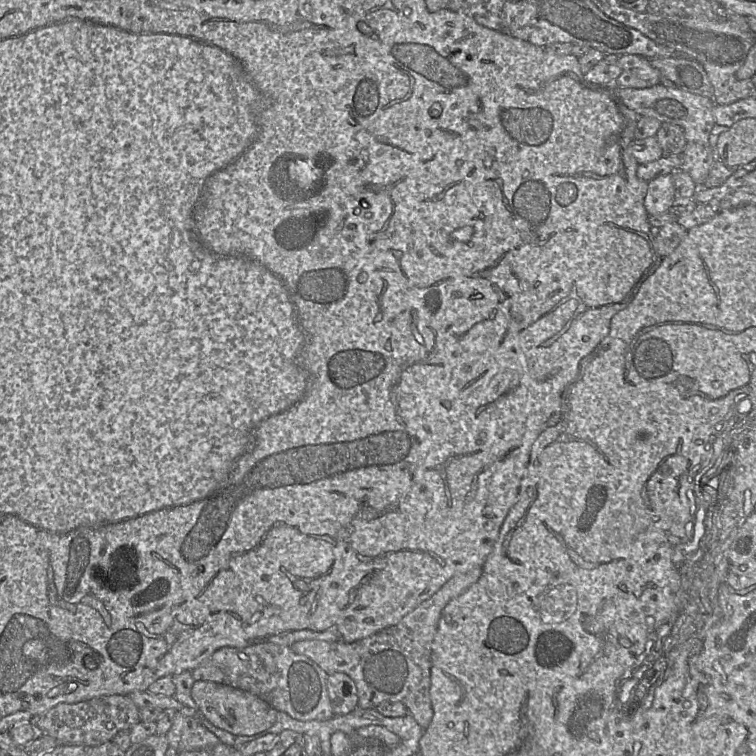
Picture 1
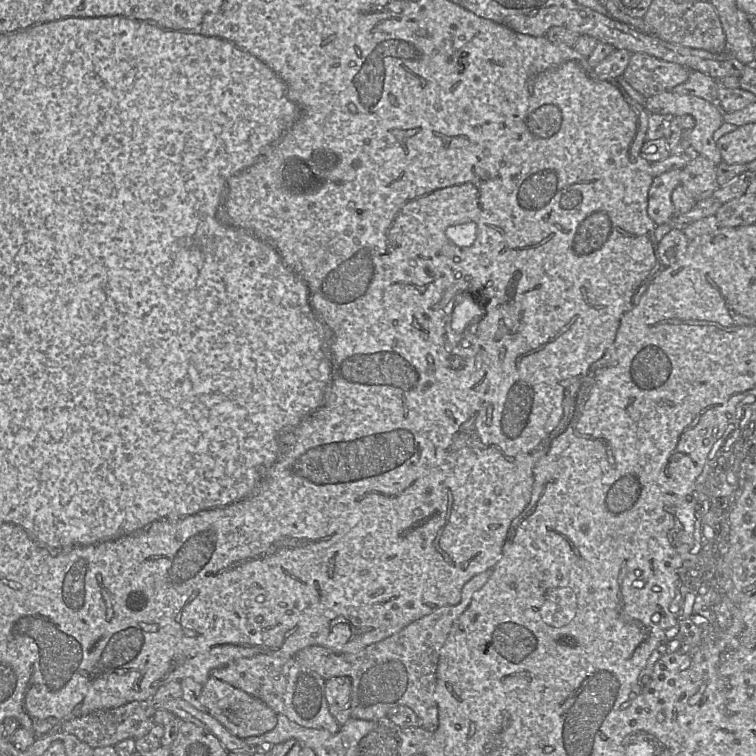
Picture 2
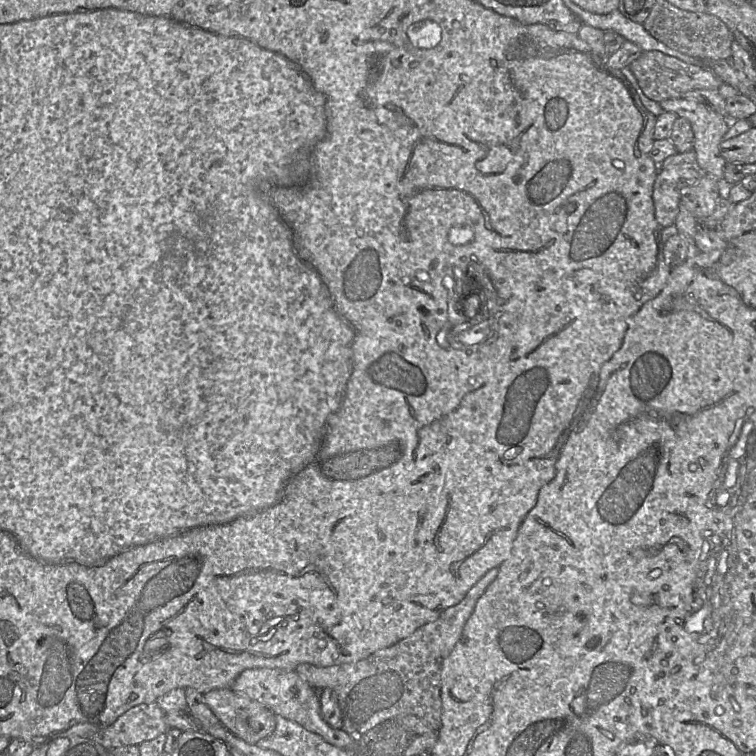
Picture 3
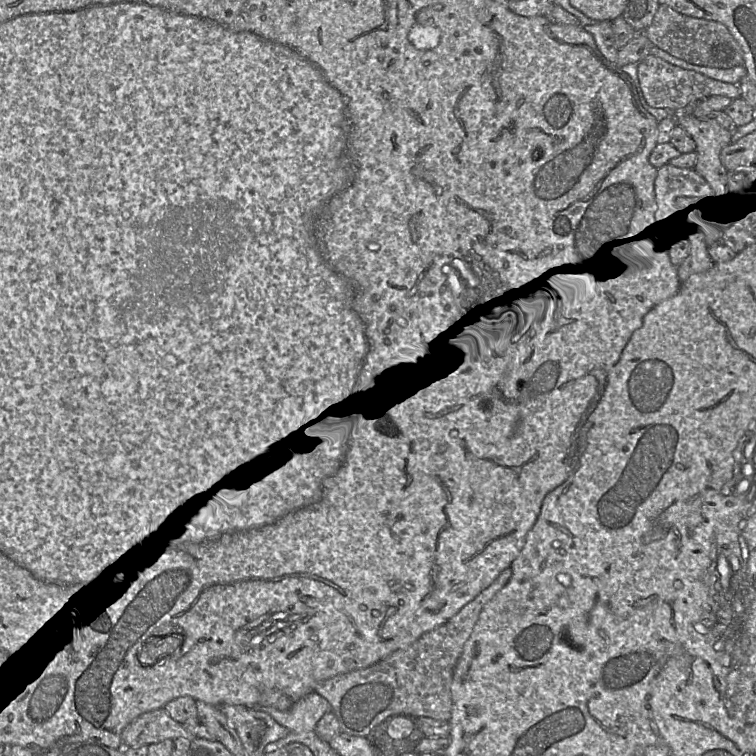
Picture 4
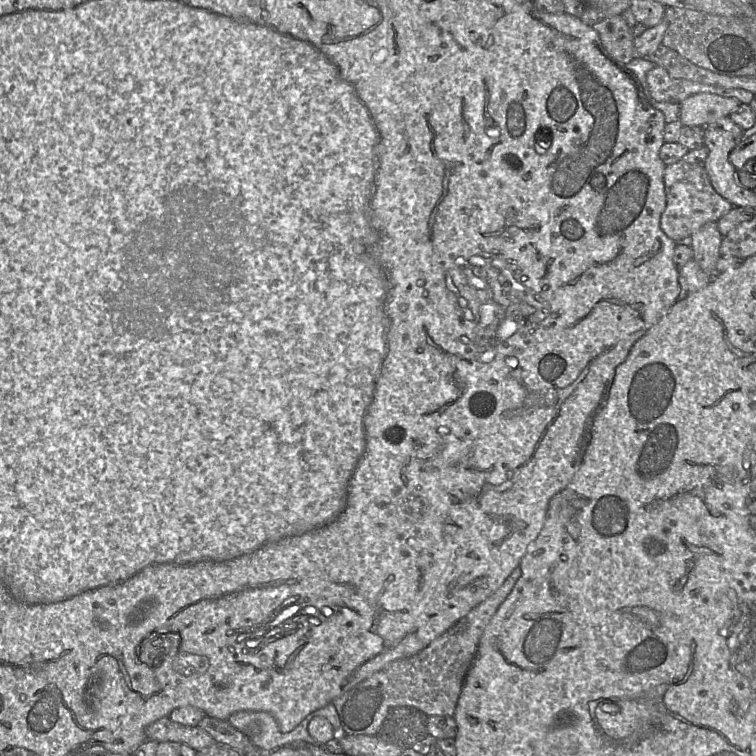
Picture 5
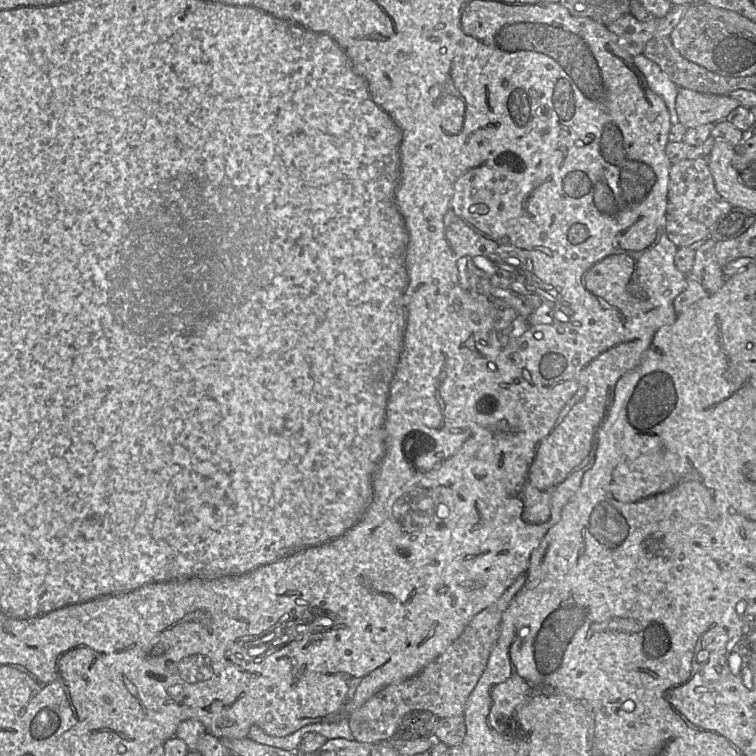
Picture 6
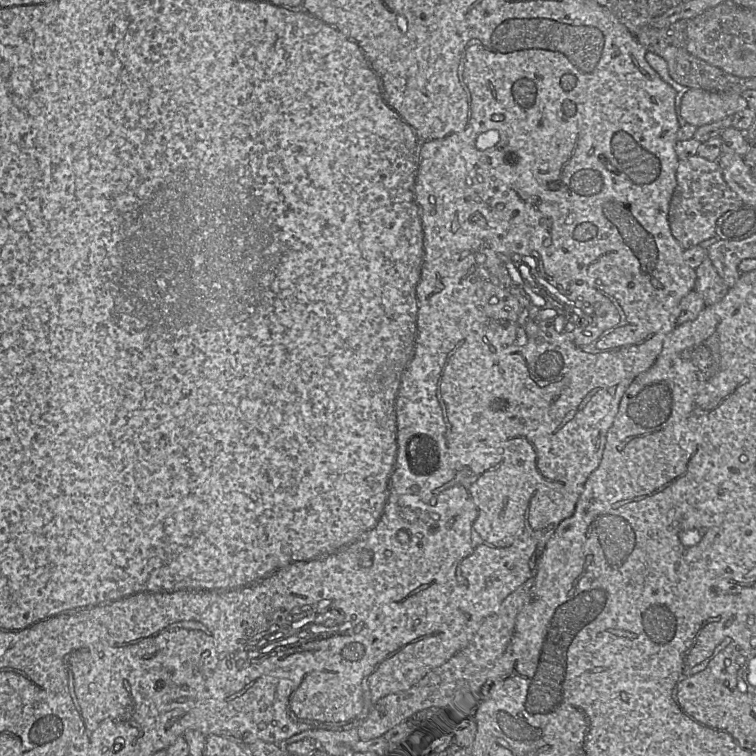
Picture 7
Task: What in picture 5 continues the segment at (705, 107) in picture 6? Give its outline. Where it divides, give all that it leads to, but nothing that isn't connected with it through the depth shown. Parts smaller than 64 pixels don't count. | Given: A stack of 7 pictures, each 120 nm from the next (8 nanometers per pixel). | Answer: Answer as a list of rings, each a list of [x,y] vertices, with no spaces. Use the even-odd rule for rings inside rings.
[[[698,93],[680,103],[679,120],[684,126],[706,127],[719,118],[729,116],[741,102],[733,97]]]

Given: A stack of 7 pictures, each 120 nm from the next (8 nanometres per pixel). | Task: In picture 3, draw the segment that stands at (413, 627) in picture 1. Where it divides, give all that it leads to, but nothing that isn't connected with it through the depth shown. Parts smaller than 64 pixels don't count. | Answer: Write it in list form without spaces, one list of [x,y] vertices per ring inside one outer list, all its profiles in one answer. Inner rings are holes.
[[[499,567],[490,569],[456,605],[446,608],[437,619],[418,628],[409,637],[378,650],[365,659],[327,667],[302,663],[296,671],[316,690],[331,688],[337,695],[343,726],[352,736],[360,736],[376,725],[403,715],[415,715],[438,732],[441,727],[441,669],[460,639],[478,599],[494,582]]]

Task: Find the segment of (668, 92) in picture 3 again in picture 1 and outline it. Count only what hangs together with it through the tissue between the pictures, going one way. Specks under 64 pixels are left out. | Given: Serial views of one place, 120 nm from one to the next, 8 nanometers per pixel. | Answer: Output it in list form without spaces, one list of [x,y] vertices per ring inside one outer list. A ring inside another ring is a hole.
[[[617,55],[621,74],[615,80],[619,88],[649,88],[660,84],[661,76],[650,60],[641,55]]]

